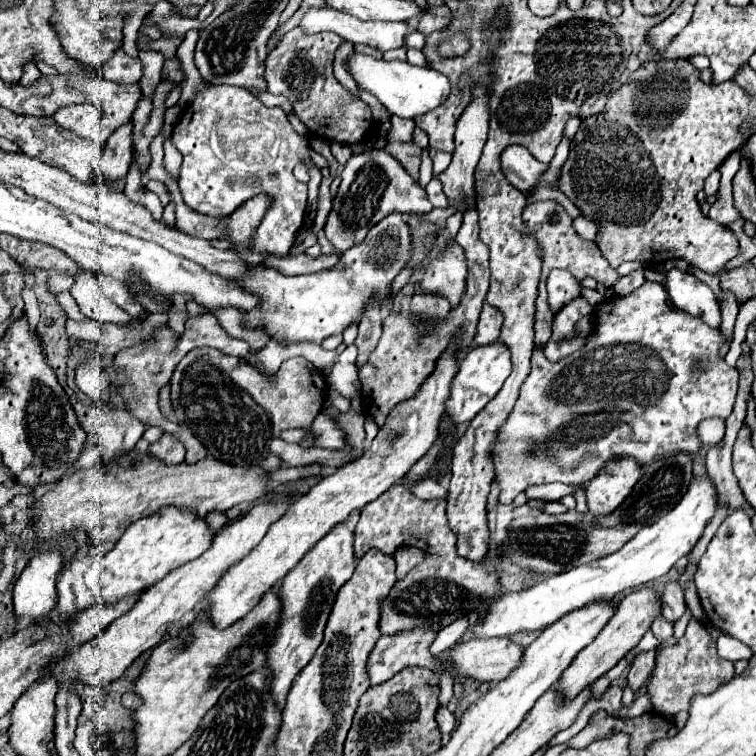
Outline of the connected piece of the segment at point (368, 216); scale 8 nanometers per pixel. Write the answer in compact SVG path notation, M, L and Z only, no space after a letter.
M367 150L353 154L341 172L341 188L333 198L331 212L325 222L325 236L337 252L343 252L357 242L363 242L371 226L393 212L429 212L427 194L403 166L385 150Z

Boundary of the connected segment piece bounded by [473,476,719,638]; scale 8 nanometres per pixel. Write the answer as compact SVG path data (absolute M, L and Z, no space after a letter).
M695 476L687 492L675 504L675 508L669 510L657 522L641 528L639 534L635 534L621 550L605 558L593 560L591 564L577 566L573 570L539 580L527 590L509 592L509 594L499 596L495 602L491 602L489 610L485 612L483 620L473 628L473 632L479 638L497 638L497 636L511 636L521 630L547 628L549 624L553 624L557 618L561 618L569 610L581 608L595 598L611 600L617 594L619 596L627 594L629 588L659 580L671 570L671 566L679 558L689 556L693 546L699 542L707 522L715 516L717 502L719 502L719 494L711 478Z

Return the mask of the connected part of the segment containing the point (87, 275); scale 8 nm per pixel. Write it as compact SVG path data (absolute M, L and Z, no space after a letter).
M81 270L77 274L77 280L71 288L71 296L77 300L79 310L97 322L127 324L131 320L131 316L123 308L103 296L97 284L97 274L93 274L91 270Z

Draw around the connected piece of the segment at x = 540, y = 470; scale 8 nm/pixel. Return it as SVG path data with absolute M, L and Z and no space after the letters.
M645 282L641 288L637 288L633 294L623 296L623 298L615 298L615 300L605 300L601 312L597 314L597 324L595 324L595 332L597 338L593 336L587 346L583 348L583 352L573 352L571 356L551 364L543 350L535 350L533 352L533 364L531 364L531 374L527 376L527 380L523 382L521 390L519 390L519 398L515 402L513 412L509 414L507 422L501 426L499 436L497 436L497 444L495 444L495 476L501 488L499 494L499 504L511 504L513 498L523 492L527 486L531 484L547 484L547 482L563 482L563 484L585 484L587 478L593 478L593 474L611 458L611 456L633 456L637 458L639 464L647 464L651 462L655 456L671 456L677 452L695 452L701 442L695 434L695 428L701 420L705 418L727 418L733 412L733 404L735 404L735 396L738 391L738 371L727 366L727 362L719 356L721 346L727 342L725 334L719 328L711 328L705 320L691 316L679 308L671 308L665 300L665 286L659 282Z

